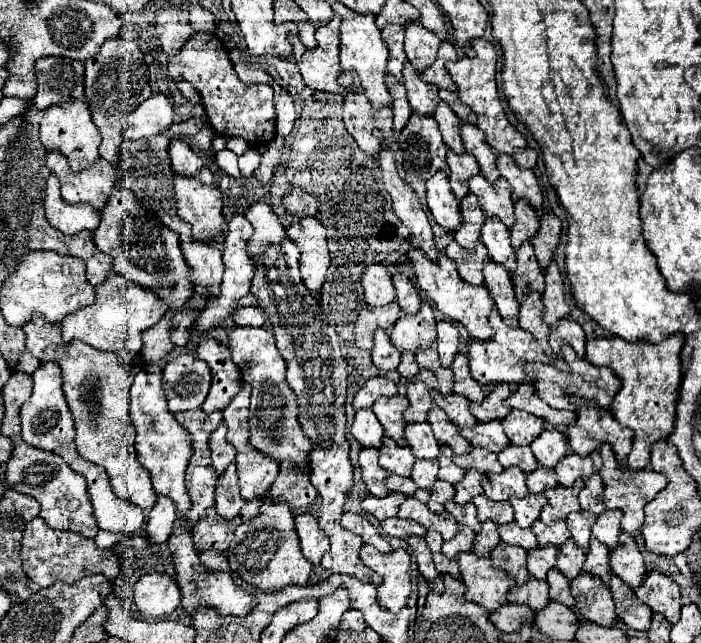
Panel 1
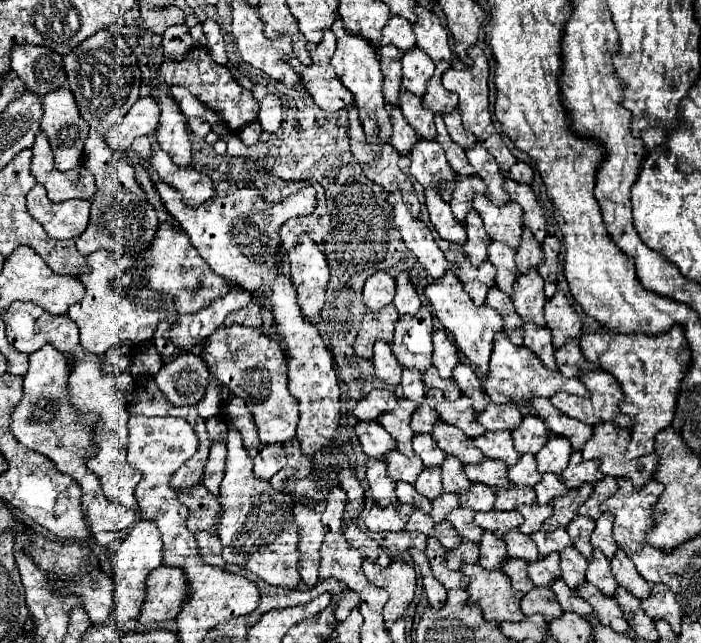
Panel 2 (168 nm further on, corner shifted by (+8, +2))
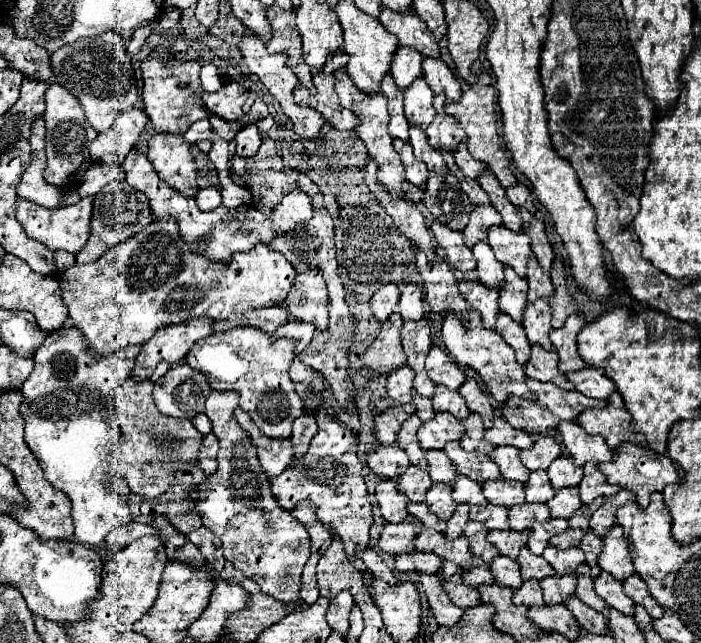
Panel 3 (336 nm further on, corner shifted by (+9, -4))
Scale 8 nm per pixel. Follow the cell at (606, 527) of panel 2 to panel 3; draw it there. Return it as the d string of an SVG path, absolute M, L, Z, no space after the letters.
M615 525L609 535L603 539L605 547L599 555L599 567L607 571L613 579L623 581L629 575L635 573L631 551L629 551L629 541L625 539L623 531L619 525Z

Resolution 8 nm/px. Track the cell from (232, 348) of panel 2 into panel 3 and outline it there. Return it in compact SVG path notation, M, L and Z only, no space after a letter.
M235 327L223 333L211 333L207 339L201 339L193 345L193 349L189 349L189 355L185 357L187 365L191 369L197 369L201 373L205 373L205 377L209 379L211 389L217 391L237 391L241 395L239 405L251 415L251 419L257 423L257 427L273 439L285 439L291 437L291 423L303 415L303 399L295 389L295 383L289 377L289 367L295 359L295 339L289 337L273 337L269 333L263 333L255 327Z

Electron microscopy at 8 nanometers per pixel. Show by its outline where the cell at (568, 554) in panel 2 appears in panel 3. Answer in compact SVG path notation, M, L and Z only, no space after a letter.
M583 563L579 569L577 569L577 579L579 579L579 583L577 583L577 599L581 599L585 605L589 605L591 609L595 609L595 611L605 611L605 607L607 607L607 603L595 593L595 589L593 589L593 579L591 579L591 575L589 575L589 565L587 563Z

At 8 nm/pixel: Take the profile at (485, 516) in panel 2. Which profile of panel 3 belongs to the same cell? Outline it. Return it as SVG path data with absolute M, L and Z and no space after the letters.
M505 529L505 531L489 531L487 535L487 541L491 545L495 545L501 555L505 557L511 557L511 559L517 559L519 557L519 551L523 547L527 547L527 541L529 541L529 531L513 531L513 529Z

